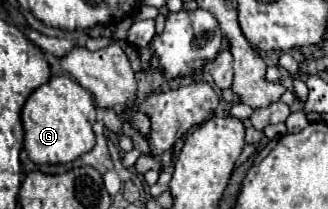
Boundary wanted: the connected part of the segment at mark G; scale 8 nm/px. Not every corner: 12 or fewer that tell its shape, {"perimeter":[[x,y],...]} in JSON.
{"perimeter":[[52,76],[22,108],[24,150],[66,164],[94,146],[92,94]]}

